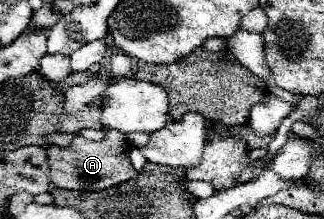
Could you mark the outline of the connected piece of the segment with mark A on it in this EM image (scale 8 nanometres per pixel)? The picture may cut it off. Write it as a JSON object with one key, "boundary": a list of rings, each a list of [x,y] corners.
{"boundary":[[[106,131],[104,141],[88,141],[82,135],[76,135],[68,147],[48,147],[48,163],[50,163],[50,181],[60,189],[76,189],[76,191],[102,191],[124,181],[132,181],[138,177],[136,169],[130,161],[132,145],[126,141],[126,135],[120,131]]]}

